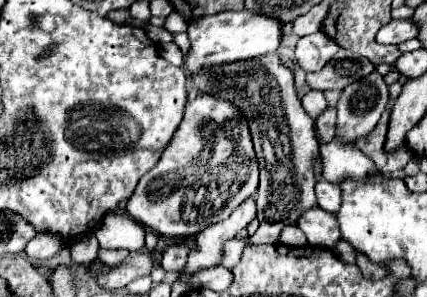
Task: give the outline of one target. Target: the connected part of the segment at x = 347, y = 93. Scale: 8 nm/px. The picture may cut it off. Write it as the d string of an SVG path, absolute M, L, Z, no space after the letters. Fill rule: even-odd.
M374 70L370 76L346 86L338 100L336 136L354 142L378 124L388 104L388 86Z

